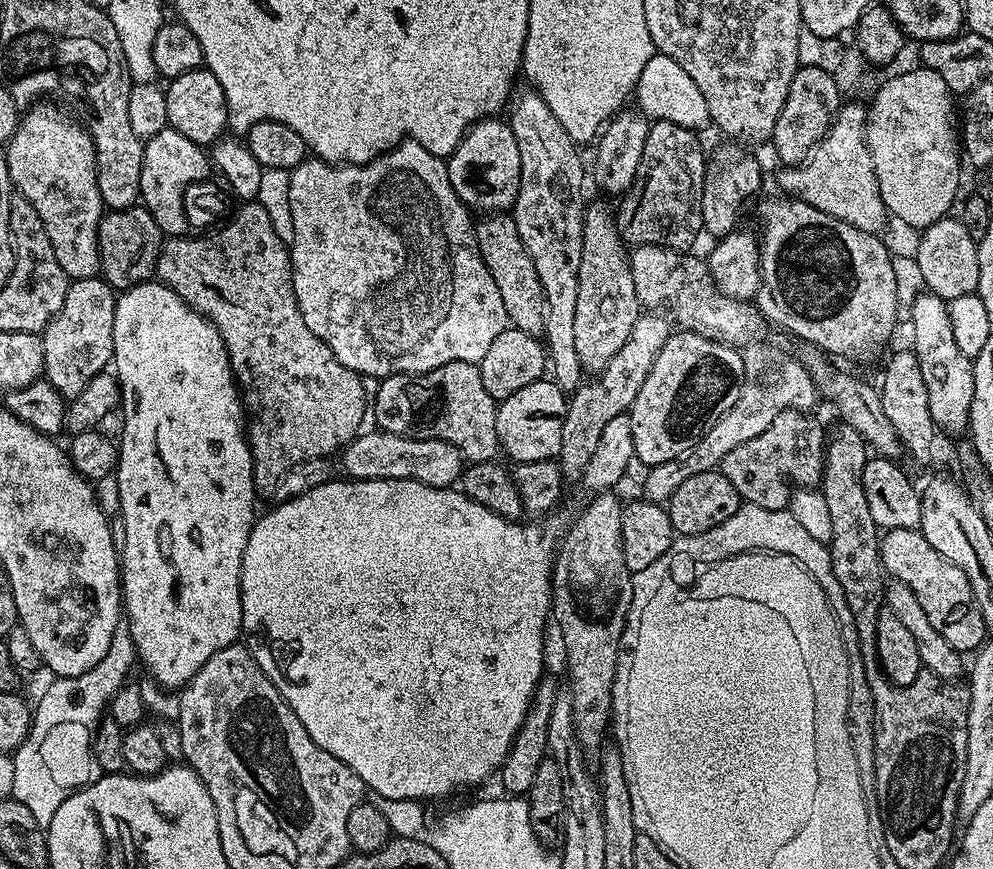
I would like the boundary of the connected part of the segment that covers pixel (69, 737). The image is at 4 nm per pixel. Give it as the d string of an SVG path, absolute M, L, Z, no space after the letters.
M122 618L115 627L110 648L102 662L91 667L86 674L51 679L38 704L35 704L32 729L24 744L12 756L12 796L29 808L40 827L48 826L66 798L100 778L102 769L93 758L92 744L97 726L104 716L101 709L105 709L117 690L127 683L126 676L136 659L127 619Z

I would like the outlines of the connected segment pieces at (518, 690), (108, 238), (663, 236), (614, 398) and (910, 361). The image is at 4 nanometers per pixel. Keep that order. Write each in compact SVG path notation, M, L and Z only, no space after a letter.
M333 478L333 479L331 479L331 480L329 480L329 481L328 481L328 483L326 483L326 484L323 484L323 485L322 485L322 486L318 486L318 487L317 487L317 488L315 488L315 489L314 489L314 490L310 490L310 491L309 491L309 492L307 492L307 493L306 493L306 494L302 494L302 495L301 495L301 496L296 496L296 497L294 497L294 499L292 499L292 500L286 500L286 501L283 501L283 502L280 502L280 503L277 503L277 504L276 504L276 505L275 505L275 506L272 506L272 507L276 507L276 508L272 508L272 509L270 509L270 510L269 510L269 512L268 512L268 513L266 513L266 514L265 514L265 516L264 516L264 513L263 513L263 515L261 515L261 516L260 516L260 517L259 517L259 519L257 519L257 521L256 521L256 523L255 523L255 524L253 524L253 526L252 526L252 529L251 529L251 530L250 530L250 538L249 538L249 539L248 539L248 541L247 541L247 542L246 542L246 550L245 550L245 551L244 551L244 553L243 553L243 554L242 554L242 574L241 574L241 575L240 575L240 627L241 627L241 629L243 629L243 631L244 631L244 632L245 632L245 633L247 633L247 635L248 635L248 632L249 632L249 634L250 634L250 635L252 635L252 644L253 644L253 645L252 645L252 644L251 644L251 647L252 647L252 648L253 648L253 649L254 649L254 652L255 652L255 657L256 657L256 661L257 661L257 662L258 662L258 666L259 666L259 667L260 667L260 669L262 669L262 670L263 670L263 671L264 671L264 673L265 673L265 674L266 674L266 678L270 678L270 682L274 682L274 686L275 686L275 687L276 687L276 689L277 689L277 690L279 690L279 692L280 692L280 693L281 693L281 694L282 694L282 698L283 698L283 699L284 699L284 701L286 701L286 703L287 703L287 704L289 704L289 706L290 706L290 707L292 707L292 709L293 709L293 710L294 710L294 714L298 714L298 718L299 718L299 719L300 719L300 721L301 721L301 722L302 722L302 726L306 726L306 734L310 734L310 738L314 738L314 742L318 742L318 746L322 746L322 750L326 750L326 754L334 754L334 758L338 758L338 762L342 762L342 763L343 763L343 764L345 764L345 765L346 765L346 766L350 766L350 770L354 770L354 774L358 774L358 778L359 778L359 779L360 779L360 780L361 780L361 782L362 782L362 783L363 783L363 784L364 784L364 786L365 786L365 789L367 789L367 791L368 791L368 792L369 792L369 793L372 793L372 794L375 794L375 795L378 795L378 796L381 796L381 797L382 797L382 798L390 798L390 799L391 799L391 800L418 800L418 801L421 801L421 802L429 802L429 801L428 801L428 800L436 800L436 799L438 799L438 798L439 798L439 796L448 796L448 795L450 795L450 794L451 794L451 792L456 792L456 791L458 791L458 790L459 790L459 788L472 788L472 787L474 787L474 786L475 786L475 784L480 784L480 783L482 783L482 782L483 782L483 780L488 780L488 779L490 779L490 778L491 778L491 776L492 776L492 779L493 779L493 777L495 777L495 776L496 776L496 775L497 775L497 773L499 773L499 770L500 770L500 765L501 765L501 764L503 764L503 763L504 763L504 759L505 759L505 758L507 758L507 757L508 757L508 752L509 752L509 751L510 751L510 749L511 749L511 748L512 748L512 743L514 743L514 742L515 742L515 741L516 741L516 735L517 735L517 734L518 734L518 730L519 730L519 729L520 729L520 727L521 727L521 726L522 726L522 722L523 722L523 721L524 721L524 719L525 719L525 718L526 718L526 714L527 714L527 713L528 713L528 709L529 709L529 708L531 708L531 706L532 706L532 700L533 700L533 698L534 698L534 697L536 697L536 688L537 688L537 687L538 687L538 685L539 685L539 684L540 684L540 682L541 682L541 679L542 679L542 677L543 677L543 676L544 676L544 675L545 675L545 672L544 672L544 627L546 627L546 626L547 626L547 624L548 624L548 620L549 620L549 624L550 624L550 609L551 609L551 606L552 606L552 566L553 566L553 563L554 563L554 540L553 540L553 544L552 544L552 540L551 540L551 538L550 538L550 537L548 537L548 536L547 536L547 534L546 534L546 533L544 533L544 532L543 532L543 530L542 530L542 529L540 529L540 528L539 528L539 526L538 526L538 525L536 525L536 524L532 524L532 525L530 525L530 526L529 526L529 528L528 528L528 529L524 529L524 528L523 528L523 526L522 526L522 525L523 525L523 523L520 523L520 522L513 522L513 521L511 521L511 520L507 520L507 519L506 519L506 518L502 518L502 517L501 517L501 516L499 516L499 515L498 515L498 514L494 514L494 510L486 510L486 506L482 506L482 505L481 505L481 504L479 504L479 503L478 503L478 502L474 502L474 501L473 501L473 500L472 500L472 499L470 499L470 498L469 498L469 497L468 497L468 496L465 496L465 495L464 495L464 493L463 493L463 492L461 492L461 491L459 491L459 490L453 490L453 489L452 489L452 488L435 488L435 487L434 487L434 486L426 486L426 485L425 485L425 484L423 484L423 483L422 483L422 482L418 482L418 481L417 481L417 480L353 480L353 479L351 479L351 478L343 478L343 479L344 479L344 480L339 480L339 478Z
M143 206L114 208L105 211L98 226L98 250L100 251L99 275L113 290L133 288L136 284L149 283L155 277L160 253L162 233L158 222Z
M657 120L649 123L646 146L642 146L642 162L638 162L638 174L632 187L623 193L619 201L620 213L615 213L616 227L625 245L653 244L659 248L688 250L699 236L702 236L702 190L704 189L704 169L706 152L700 145L701 137L674 122Z
M641 314L634 322L634 330L630 330L630 338L626 338L626 346L614 354L610 366L601 370L589 382L581 383L571 393L566 410L566 418L562 422L562 450L558 457L560 468L564 472L565 481L579 481L584 475L584 467L590 462L594 450L598 450L598 442L602 438L602 430L613 418L625 415L631 409L634 398L638 398L638 390L642 390L642 382L646 374L650 374L650 366L662 350L670 335L669 321L663 320L660 314Z
M905 350L905 352L896 352L888 360L888 369L884 372L884 388L879 389L880 405L890 420L890 426L898 434L900 443L905 453L909 452L916 460L928 460L932 456L932 443L938 437L936 423L930 418L930 406L926 402L926 382L922 382L922 366L918 366L918 358L915 352Z

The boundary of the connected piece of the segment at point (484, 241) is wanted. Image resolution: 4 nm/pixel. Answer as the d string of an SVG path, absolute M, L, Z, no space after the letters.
M494 212L481 215L475 221L474 227L480 257L482 262L486 262L486 270L490 270L490 278L494 278L494 286L498 286L498 294L502 294L511 327L539 337L544 330L544 291L542 284L538 282L534 262L518 234L518 226L511 215Z

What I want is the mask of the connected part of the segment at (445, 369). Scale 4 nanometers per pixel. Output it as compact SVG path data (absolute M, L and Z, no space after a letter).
M446 362L446 366L438 366L429 372L418 372L415 374L399 372L393 376L385 376L377 384L380 385L376 388L376 401L374 401L373 404L371 401L370 412L371 415L372 412L376 415L375 427L379 429L379 431L398 434L399 436L409 436L410 438L418 438L419 440L441 440L450 446L454 446L458 452L461 452L468 464L477 464L478 462L497 459L498 453L501 451L498 430L496 429L496 410L498 401L494 398L490 398L490 393L486 391L486 385L482 383L482 374L480 373L479 364L471 364L470 362Z

